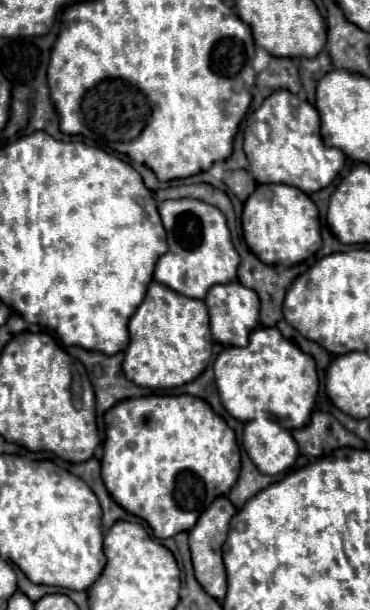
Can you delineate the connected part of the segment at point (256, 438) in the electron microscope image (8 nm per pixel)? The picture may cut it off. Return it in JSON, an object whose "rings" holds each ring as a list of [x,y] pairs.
{"rings":[[[261,417],[245,425],[243,447],[265,475],[287,471],[297,459],[297,443],[275,419]]]}

